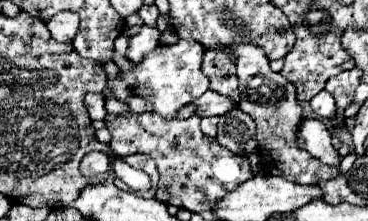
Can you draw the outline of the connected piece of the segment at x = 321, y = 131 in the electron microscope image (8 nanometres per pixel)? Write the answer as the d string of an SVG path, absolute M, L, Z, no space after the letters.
M320 120L302 122L300 134L298 134L298 146L304 148L306 152L310 152L310 156L318 158L322 164L338 168L342 162L342 156L338 154L338 150L334 150L334 146L330 142L330 132L328 132L326 124L322 124Z

